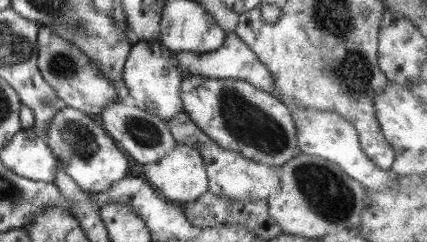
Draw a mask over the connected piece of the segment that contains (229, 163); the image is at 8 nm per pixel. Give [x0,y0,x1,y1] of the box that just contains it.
[169,111,279,202]

